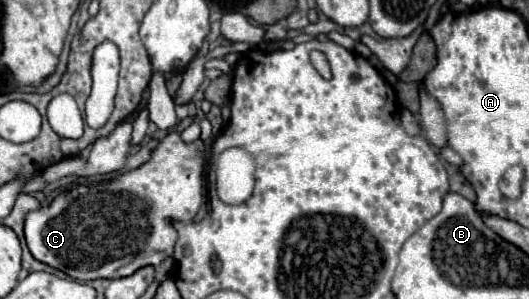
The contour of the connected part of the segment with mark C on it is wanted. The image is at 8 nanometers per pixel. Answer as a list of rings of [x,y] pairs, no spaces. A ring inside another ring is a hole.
[[[171,131],[153,151],[151,159],[117,179],[93,185],[73,185],[69,191],[59,193],[51,205],[25,215],[25,241],[31,255],[73,279],[115,279],[117,271],[137,257],[147,257],[153,253],[171,255],[177,231],[167,223],[167,219],[179,219],[191,223],[203,201],[203,141],[183,143],[177,131]]]

